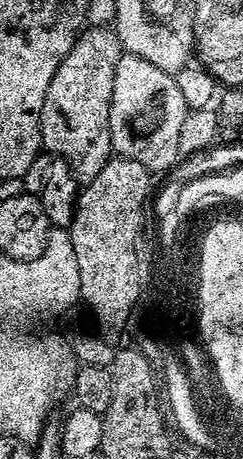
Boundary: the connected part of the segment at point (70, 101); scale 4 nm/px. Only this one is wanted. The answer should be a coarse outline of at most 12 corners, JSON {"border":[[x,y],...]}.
{"border":[[89,26],[47,86],[46,153],[78,185],[113,152],[121,39]]}

